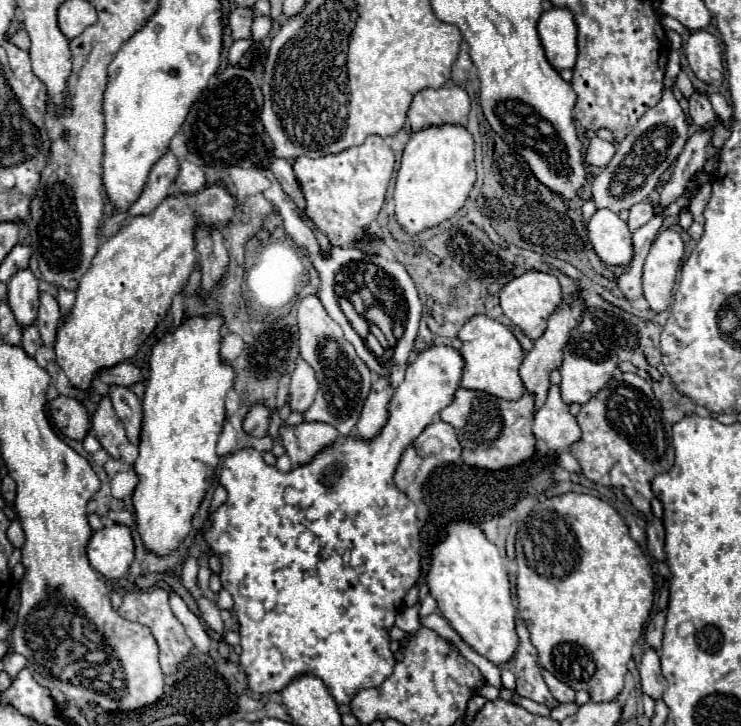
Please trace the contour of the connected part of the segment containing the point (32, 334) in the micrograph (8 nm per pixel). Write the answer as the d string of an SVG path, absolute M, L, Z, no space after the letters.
M30 326L28 330L24 330L24 338L22 338L22 348L24 352L34 358L36 351L42 346L42 340L37 326Z

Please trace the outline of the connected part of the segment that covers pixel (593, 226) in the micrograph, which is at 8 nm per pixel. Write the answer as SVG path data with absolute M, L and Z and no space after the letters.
M598 210L588 222L588 236L596 254L610 266L628 266L632 262L632 232L628 224L612 210Z

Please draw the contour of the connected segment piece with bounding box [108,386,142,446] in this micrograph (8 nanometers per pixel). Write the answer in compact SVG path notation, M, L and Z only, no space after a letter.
M112 386L108 390L108 396L112 398L116 414L124 422L128 440L134 446L138 446L140 434L142 434L142 404L140 404L140 400L134 396L134 392L130 388L120 388L120 386Z

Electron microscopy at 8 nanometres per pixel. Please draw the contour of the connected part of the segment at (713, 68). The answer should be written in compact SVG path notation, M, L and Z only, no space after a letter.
M698 30L692 32L686 46L684 46L688 64L698 80L706 84L720 84L724 78L724 64L718 40L706 32Z

